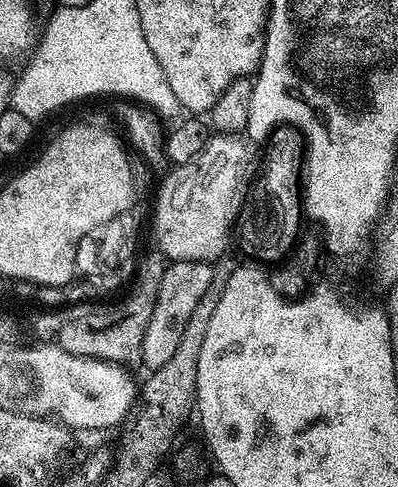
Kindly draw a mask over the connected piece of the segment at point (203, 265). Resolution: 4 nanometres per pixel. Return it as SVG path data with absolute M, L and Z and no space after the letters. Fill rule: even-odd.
M170 262L167 265L164 280L160 280L156 308L152 308L152 320L148 320L148 332L144 334L141 365L147 366L147 371L156 371L172 360L184 337L184 330L192 320L192 314L196 312L213 279L214 266L209 262Z

